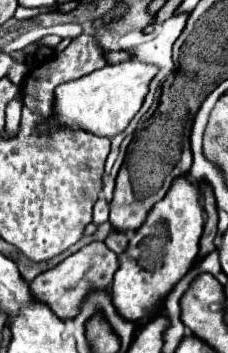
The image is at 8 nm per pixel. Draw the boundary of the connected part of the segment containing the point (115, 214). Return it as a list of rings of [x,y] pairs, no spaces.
[[[122,167],[116,177],[114,199],[110,203],[110,223],[118,231],[134,231],[134,227],[140,227],[142,221],[136,213],[138,213],[138,199],[134,195],[130,175],[126,167]]]

